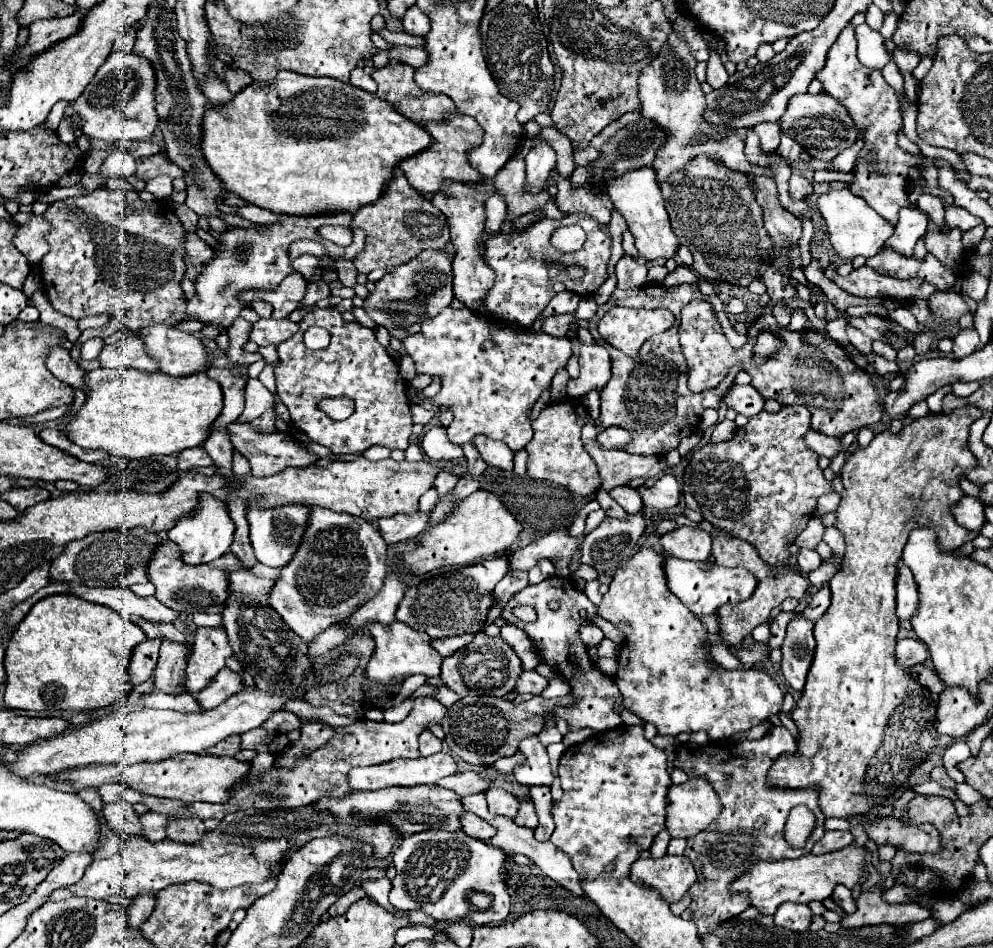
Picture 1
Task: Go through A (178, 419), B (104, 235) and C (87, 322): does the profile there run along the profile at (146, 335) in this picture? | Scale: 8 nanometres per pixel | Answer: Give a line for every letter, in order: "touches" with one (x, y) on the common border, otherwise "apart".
A: touches (179, 376)
B: touches (156, 322)
C: apart

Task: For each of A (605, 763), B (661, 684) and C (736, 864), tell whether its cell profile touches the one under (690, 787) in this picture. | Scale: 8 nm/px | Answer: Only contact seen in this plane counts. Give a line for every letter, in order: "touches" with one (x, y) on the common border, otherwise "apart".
A: touches (665, 805)
B: apart
C: touches (719, 799)

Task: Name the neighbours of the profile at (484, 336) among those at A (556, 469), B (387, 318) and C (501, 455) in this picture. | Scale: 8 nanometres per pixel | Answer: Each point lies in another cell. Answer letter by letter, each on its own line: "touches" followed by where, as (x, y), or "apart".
A: touches (532, 433)
B: touches (424, 321)
C: touches (494, 439)

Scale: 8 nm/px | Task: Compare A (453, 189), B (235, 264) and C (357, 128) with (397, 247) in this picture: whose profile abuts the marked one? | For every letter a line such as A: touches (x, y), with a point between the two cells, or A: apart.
A: touches (446, 218)
B: touches (364, 236)
C: touches (381, 192)

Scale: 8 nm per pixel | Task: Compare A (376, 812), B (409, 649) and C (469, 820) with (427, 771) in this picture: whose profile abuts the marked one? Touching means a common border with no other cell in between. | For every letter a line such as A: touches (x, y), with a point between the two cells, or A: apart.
A: touches (393, 786)
B: apart
C: apart

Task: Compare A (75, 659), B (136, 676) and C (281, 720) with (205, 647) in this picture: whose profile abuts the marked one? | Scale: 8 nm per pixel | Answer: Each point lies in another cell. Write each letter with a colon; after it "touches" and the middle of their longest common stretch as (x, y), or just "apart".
A: apart
B: apart
C: apart

